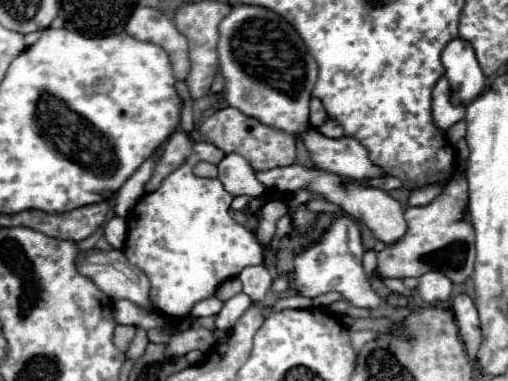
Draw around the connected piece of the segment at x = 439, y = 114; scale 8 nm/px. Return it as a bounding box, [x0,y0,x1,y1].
[432,77,464,131]

